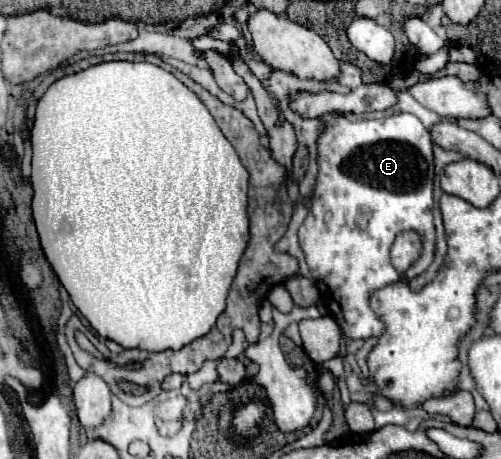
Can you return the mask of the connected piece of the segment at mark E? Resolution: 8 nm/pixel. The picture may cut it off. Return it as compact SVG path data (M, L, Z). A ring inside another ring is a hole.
M410 113L384 119L348 121L344 115L326 115L324 133L318 139L318 177L312 195L312 207L298 235L312 277L328 315L340 325L348 339L380 337L384 323L370 307L370 293L392 285L400 273L390 263L390 247L402 231L416 231L422 237L422 253L408 267L406 277L412 279L428 269L434 255L434 223L432 223L432 137L428 129Z

